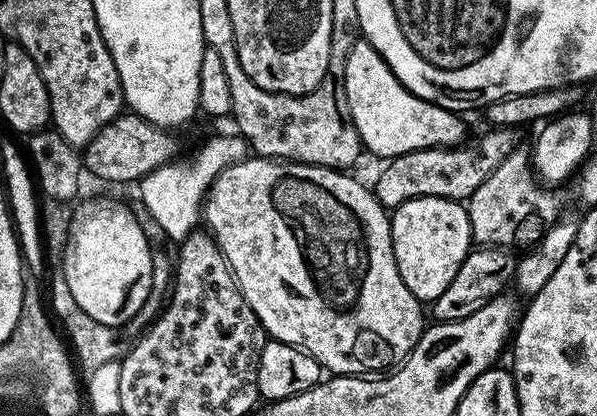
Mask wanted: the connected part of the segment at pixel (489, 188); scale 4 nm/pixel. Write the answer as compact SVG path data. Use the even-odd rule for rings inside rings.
M516 149L481 181L470 199L466 200L467 216L471 226L471 238L476 244L484 247L506 247L531 249L543 237L543 225L550 225L560 218L563 199L554 195L552 188L541 185L532 165L530 154L526 150Z

